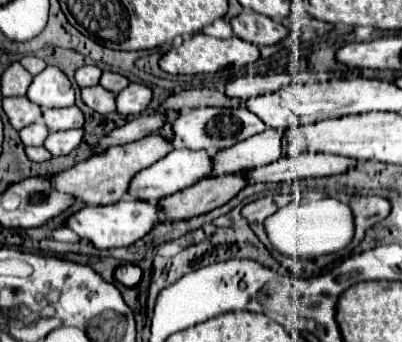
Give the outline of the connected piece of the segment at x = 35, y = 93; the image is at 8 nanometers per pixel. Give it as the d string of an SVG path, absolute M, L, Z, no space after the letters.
M50 65L34 77L26 97L32 103L40 105L42 109L48 109L48 107L70 107L70 105L74 105L76 93L74 93L74 87L72 87L70 79L66 77L66 73L60 71L58 67Z

